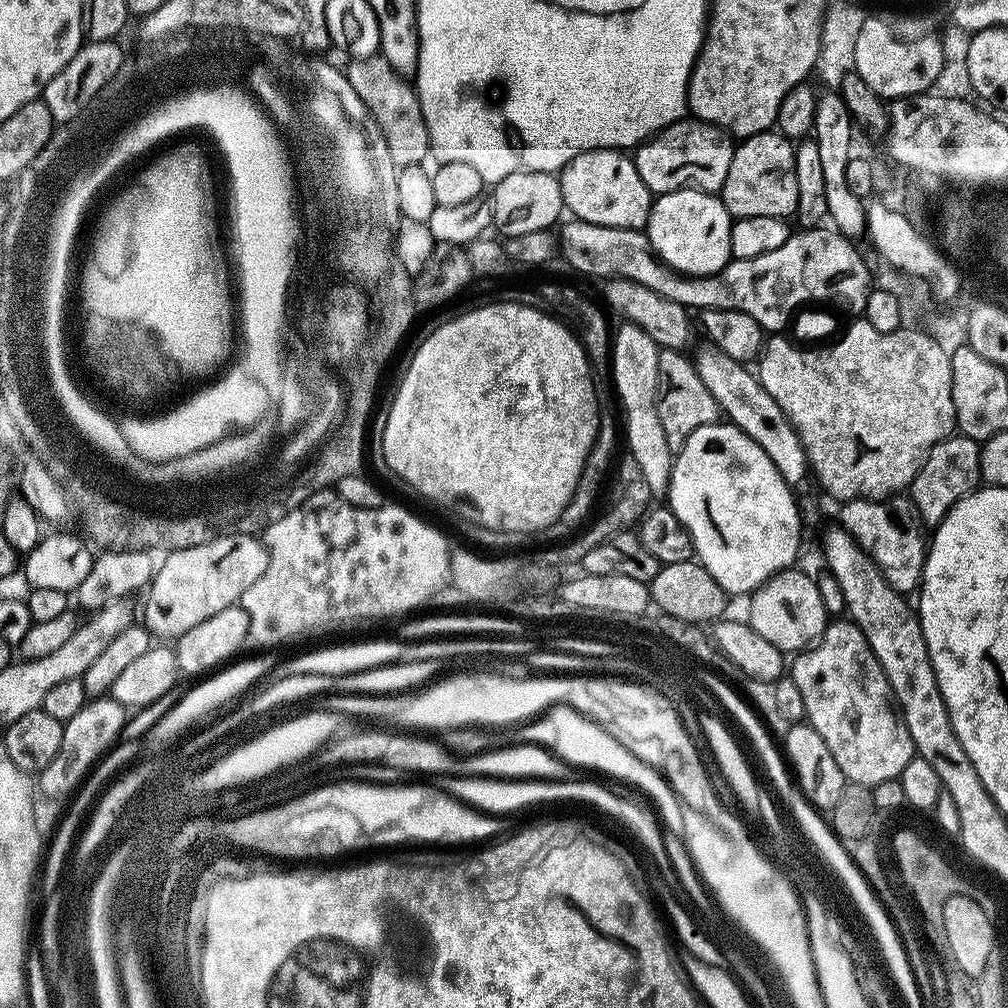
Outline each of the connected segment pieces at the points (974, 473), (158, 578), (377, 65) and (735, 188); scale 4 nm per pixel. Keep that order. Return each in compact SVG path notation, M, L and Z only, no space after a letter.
M953 434L939 440L933 448L928 450L928 457L924 465L918 470L914 482L910 486L910 499L920 514L925 525L941 524L946 514L964 496L977 491L982 480L980 466L981 445L963 434Z
M226 535L215 537L204 545L190 546L189 549L169 551L164 556L165 560L159 561L155 573L147 585L148 601L144 604L144 620L153 637L164 642L175 641L186 630L198 626L198 622L206 622L218 610L226 610L231 604L239 604L242 594L262 578L262 574L268 565L268 549L263 539L255 535Z
M379 54L367 56L361 60L347 61L346 75L350 86L366 107L368 115L376 121L384 135L386 147L397 169L415 164L423 165L424 159L429 159L428 127L422 118L420 97L416 95L415 87L404 76L396 72L394 66L384 56Z
M769 130L743 137L733 147L730 170L722 189L722 199L731 216L791 217L798 206L795 157L793 141L781 136L779 131Z

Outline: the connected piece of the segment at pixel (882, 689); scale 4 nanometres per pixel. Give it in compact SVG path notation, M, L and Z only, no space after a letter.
M836 618L831 623L824 632L824 641L801 651L800 657L790 664L792 680L802 690L807 723L830 746L830 754L834 754L845 781L871 786L895 780L912 761L914 749L894 707L886 674L859 626L848 618Z

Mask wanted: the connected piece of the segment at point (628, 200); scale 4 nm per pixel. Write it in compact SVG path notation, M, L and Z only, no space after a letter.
M611 148L578 154L558 176L564 207L577 220L611 228L647 229L654 193L642 182L631 155Z

